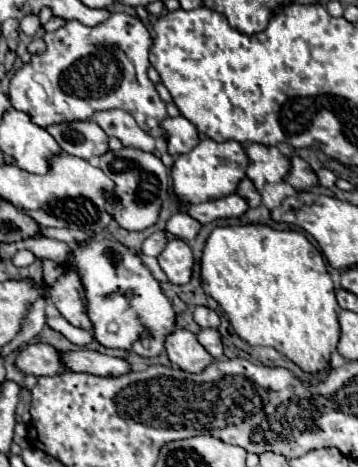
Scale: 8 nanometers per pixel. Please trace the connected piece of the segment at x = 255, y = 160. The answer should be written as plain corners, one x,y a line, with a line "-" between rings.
248,144
248,178
254,182
258,190
264,188
266,182
278,184
284,182
288,174
288,158
284,158
278,148
274,146
262,146
262,144

